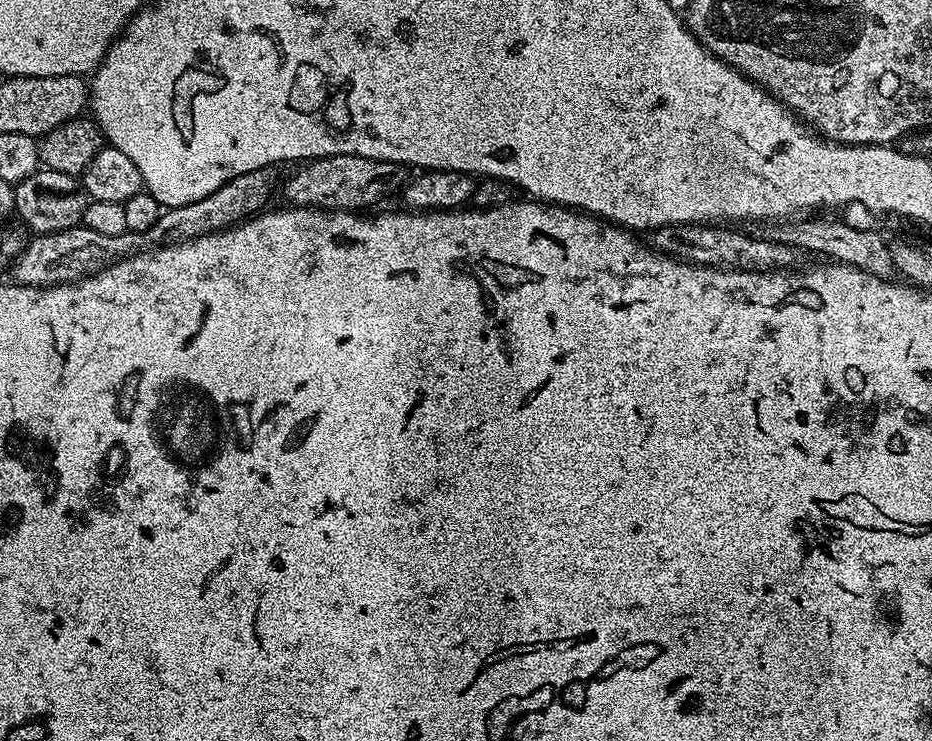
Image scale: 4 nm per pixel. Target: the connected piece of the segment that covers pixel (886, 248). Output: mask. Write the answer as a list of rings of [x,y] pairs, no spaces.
[[[796,218],[791,222],[772,226],[766,232],[767,239],[776,240],[779,244],[785,244],[791,248],[803,252],[821,252],[821,257],[837,264],[850,264],[866,274],[891,277],[894,272],[892,263],[892,250],[888,242],[876,232],[868,228],[855,228],[844,220],[812,220],[816,218]]]

